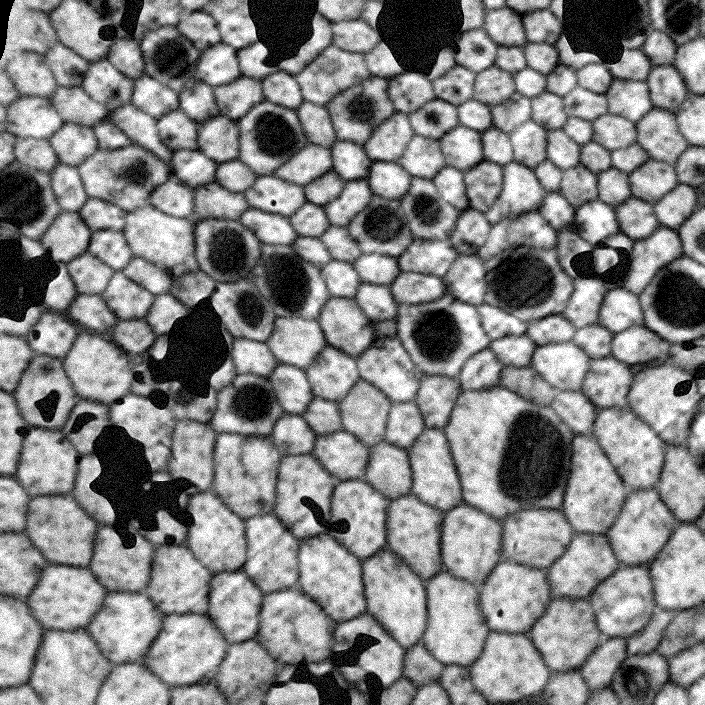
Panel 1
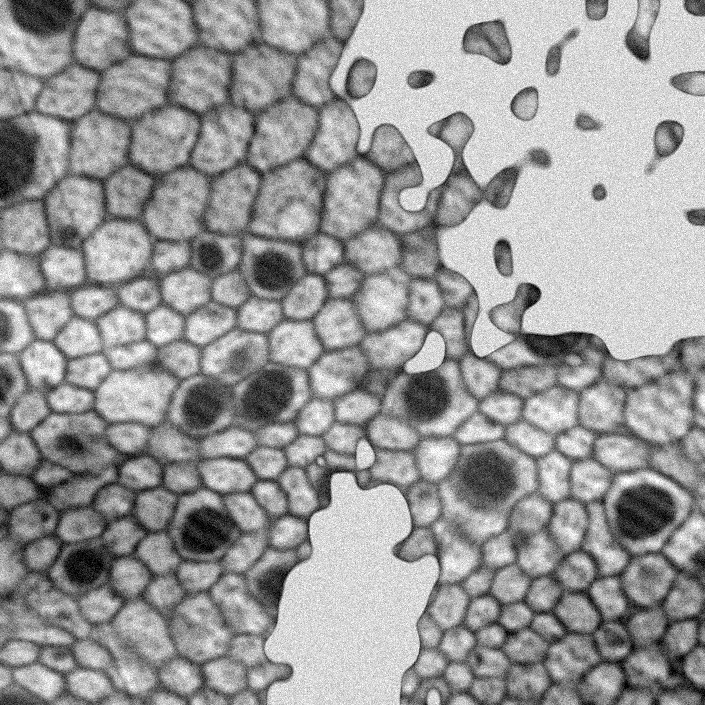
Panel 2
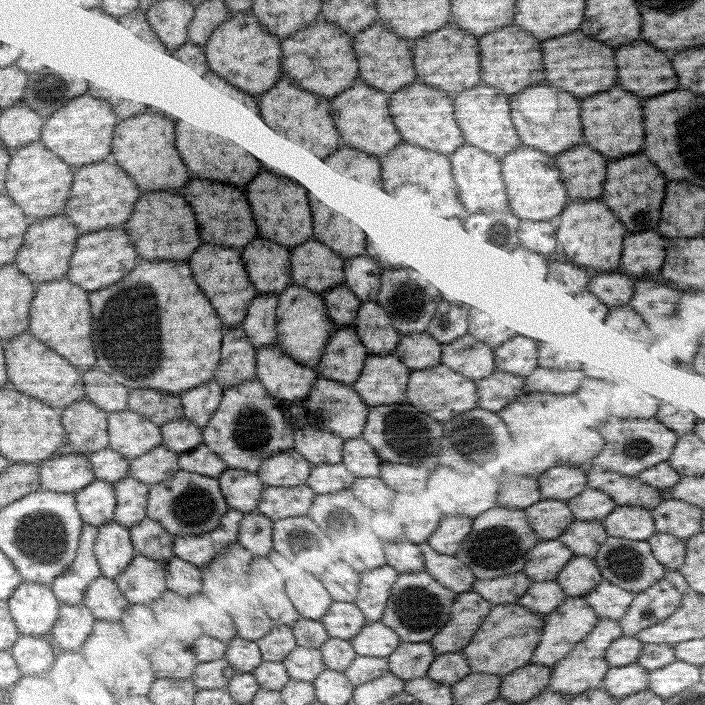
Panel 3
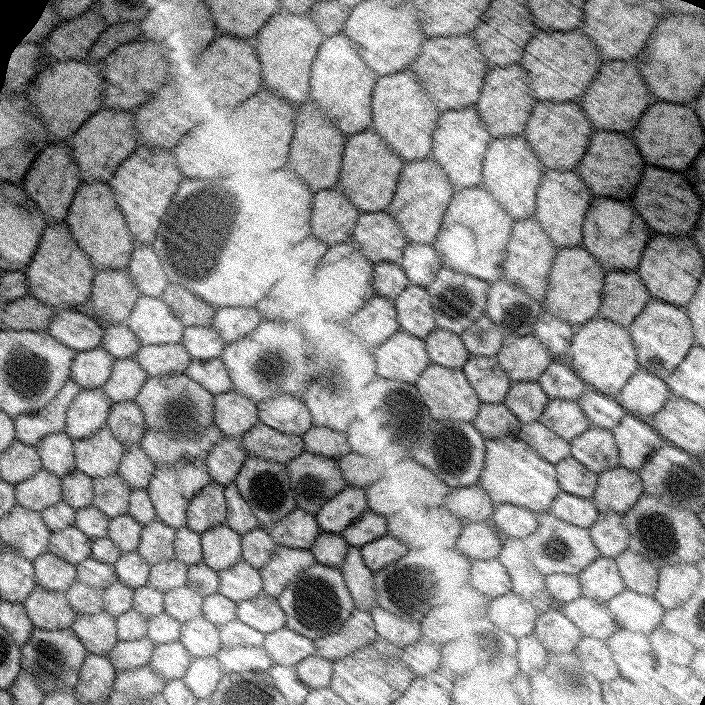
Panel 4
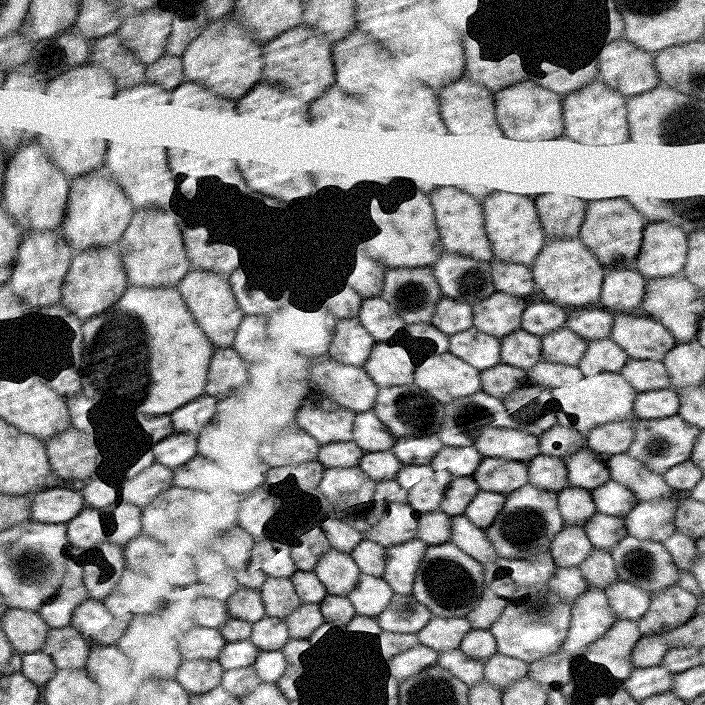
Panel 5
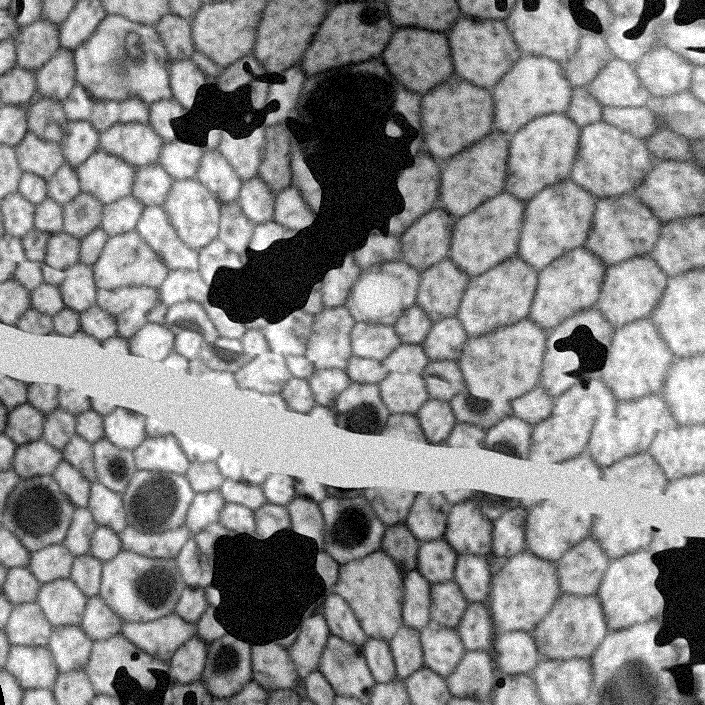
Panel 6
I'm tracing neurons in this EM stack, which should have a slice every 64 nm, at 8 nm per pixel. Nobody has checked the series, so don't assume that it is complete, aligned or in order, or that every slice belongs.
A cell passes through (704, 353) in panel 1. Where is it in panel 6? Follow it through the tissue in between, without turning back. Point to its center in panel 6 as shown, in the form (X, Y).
(173, 31)

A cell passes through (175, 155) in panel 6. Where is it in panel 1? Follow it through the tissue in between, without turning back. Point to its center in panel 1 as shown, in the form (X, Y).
(586, 299)

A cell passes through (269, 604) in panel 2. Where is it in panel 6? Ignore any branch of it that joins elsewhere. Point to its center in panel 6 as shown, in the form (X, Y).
(154, 501)

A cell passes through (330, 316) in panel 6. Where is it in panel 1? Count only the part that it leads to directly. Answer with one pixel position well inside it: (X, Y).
(345, 326)

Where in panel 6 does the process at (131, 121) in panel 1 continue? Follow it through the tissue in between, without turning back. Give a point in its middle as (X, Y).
(313, 629)

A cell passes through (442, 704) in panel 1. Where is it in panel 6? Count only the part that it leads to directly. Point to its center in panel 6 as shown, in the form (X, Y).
(617, 85)

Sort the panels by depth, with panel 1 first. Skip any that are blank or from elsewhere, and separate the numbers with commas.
1, 2, 3, 4, 5, 6

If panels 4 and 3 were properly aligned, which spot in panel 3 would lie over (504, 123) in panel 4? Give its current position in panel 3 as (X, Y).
(394, 75)

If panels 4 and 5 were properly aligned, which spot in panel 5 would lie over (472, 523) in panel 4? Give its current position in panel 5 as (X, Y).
(572, 459)

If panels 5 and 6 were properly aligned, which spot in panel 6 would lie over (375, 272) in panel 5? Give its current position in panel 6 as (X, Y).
(449, 350)

